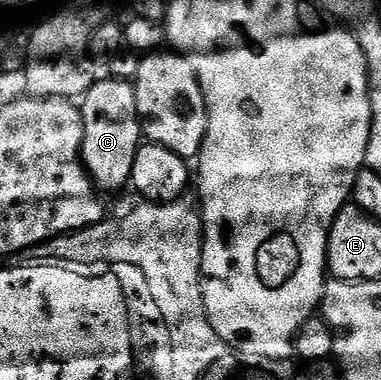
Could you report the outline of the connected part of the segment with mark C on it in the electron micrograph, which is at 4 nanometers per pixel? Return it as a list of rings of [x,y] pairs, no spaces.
[[[95,80],[94,86],[81,98],[80,108],[84,129],[82,161],[95,186],[109,194],[130,185],[132,163],[136,163],[136,151],[143,144],[144,134],[136,111],[133,84],[129,81],[105,80]]]

